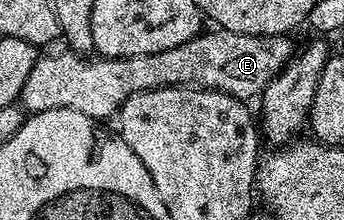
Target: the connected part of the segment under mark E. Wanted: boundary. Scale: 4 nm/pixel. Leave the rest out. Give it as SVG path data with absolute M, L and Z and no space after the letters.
M211 28L185 44L177 44L177 48L165 48L165 52L153 52L145 56L104 58L80 56L70 52L51 54L48 58L39 56L33 64L33 72L29 72L29 80L25 80L25 88L21 88L19 102L24 111L31 114L40 114L46 110L76 110L96 120L107 120L103 118L114 119L118 115L119 107L125 104L125 100L129 100L129 96L166 86L194 86L204 90L220 90L234 98L255 100L296 56L297 46L295 48L291 40L285 34L242 34Z

